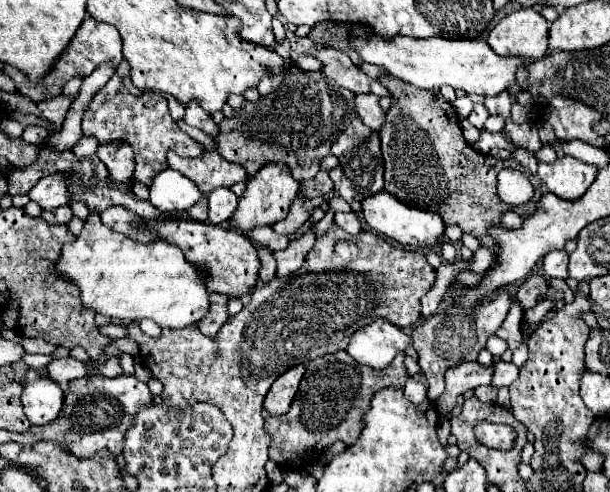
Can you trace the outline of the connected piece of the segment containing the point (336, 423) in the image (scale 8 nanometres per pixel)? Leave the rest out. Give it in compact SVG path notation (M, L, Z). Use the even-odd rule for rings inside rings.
M337 351L329 357L317 357L305 365L297 397L291 409L279 417L265 417L265 429L273 435L269 459L281 467L293 465L295 461L317 459L335 441L343 441L351 447L365 427L365 413L371 407L371 397L387 387L403 389L409 379L405 369L405 353L401 351L385 369L369 369L359 365L345 351Z

